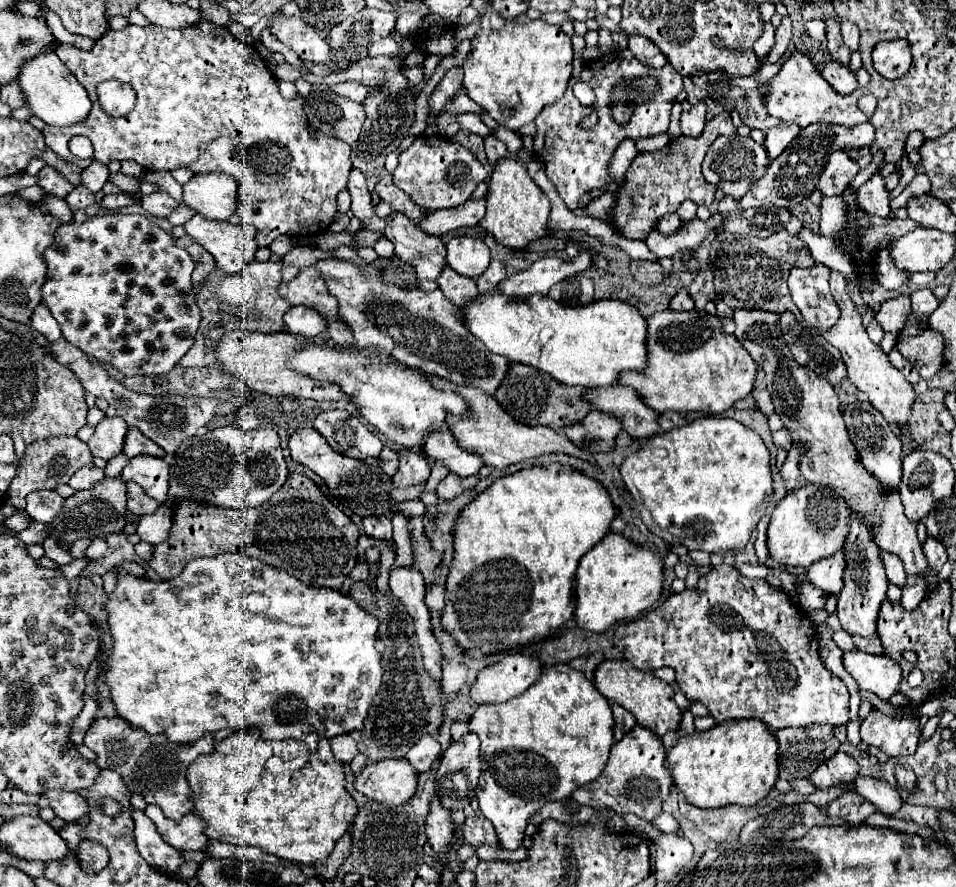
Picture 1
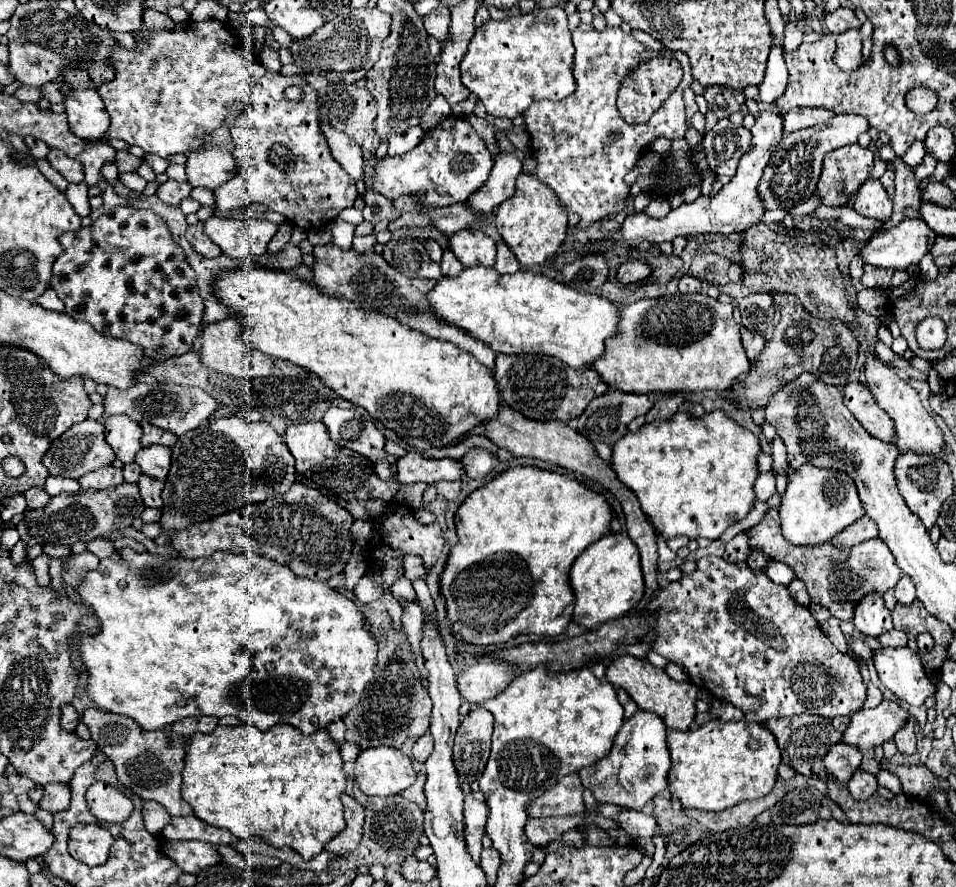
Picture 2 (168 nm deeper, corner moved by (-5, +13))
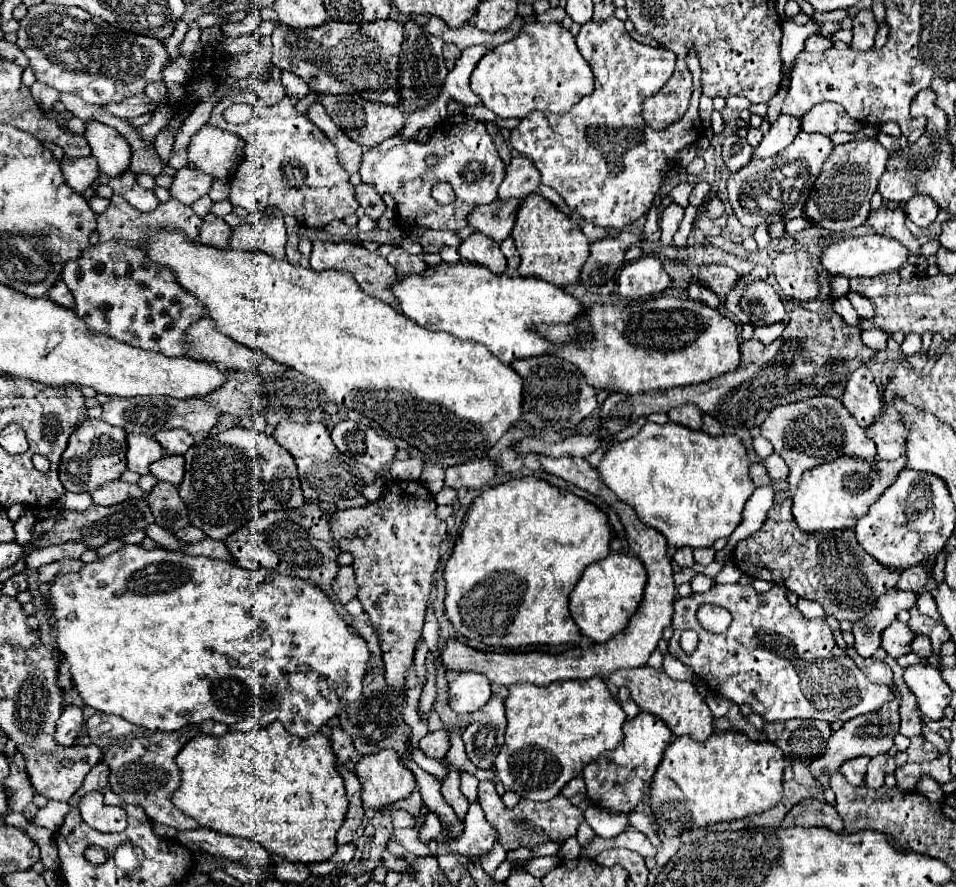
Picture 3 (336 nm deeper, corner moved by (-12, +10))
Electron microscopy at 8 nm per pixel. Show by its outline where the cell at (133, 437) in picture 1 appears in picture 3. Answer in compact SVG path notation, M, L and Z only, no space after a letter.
M163 430L161 434L155 434L155 438L163 446L165 454L185 454L195 442L185 430Z

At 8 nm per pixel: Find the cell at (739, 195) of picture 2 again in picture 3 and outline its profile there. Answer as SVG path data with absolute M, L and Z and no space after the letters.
M781 114L769 128L769 132L763 136L763 142L753 152L755 158L771 158L773 154L785 150L795 136L801 132L801 118Z

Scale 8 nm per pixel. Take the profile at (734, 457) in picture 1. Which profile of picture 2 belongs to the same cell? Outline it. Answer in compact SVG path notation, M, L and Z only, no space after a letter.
M716 409L702 417L676 413L670 419L646 423L636 433L626 433L624 439L614 445L612 469L616 471L618 479L636 493L642 511L664 539L678 535L684 535L688 539L718 539L730 525L734 525L734 519L742 521L754 507L754 481L760 475L760 451L762 449L758 437L746 427L734 423L722 409Z

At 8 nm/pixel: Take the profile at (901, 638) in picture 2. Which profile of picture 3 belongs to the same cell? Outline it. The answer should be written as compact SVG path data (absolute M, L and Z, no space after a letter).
M917 636L917 638L913 640L911 648L913 648L913 652L915 652L917 656L921 656L921 658L929 658L929 656L933 654L933 648L931 648L931 640L929 640L927 636Z

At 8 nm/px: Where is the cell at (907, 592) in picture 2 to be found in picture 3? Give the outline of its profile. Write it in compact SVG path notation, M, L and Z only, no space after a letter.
M887 590L879 600L877 606L865 614L861 620L853 622L853 638L855 638L855 650L859 656L869 658L877 652L881 646L881 634L885 628L895 620L897 612L901 608L913 608L917 602L917 596L913 592L901 592L901 590Z

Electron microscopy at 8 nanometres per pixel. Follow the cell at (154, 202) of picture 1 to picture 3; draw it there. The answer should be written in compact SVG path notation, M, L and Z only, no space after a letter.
M181 168L175 174L173 186L171 186L171 194L173 198L177 198L183 204L193 204L195 200L203 198L209 194L213 184L213 176L197 172L197 170L189 170L189 168Z

